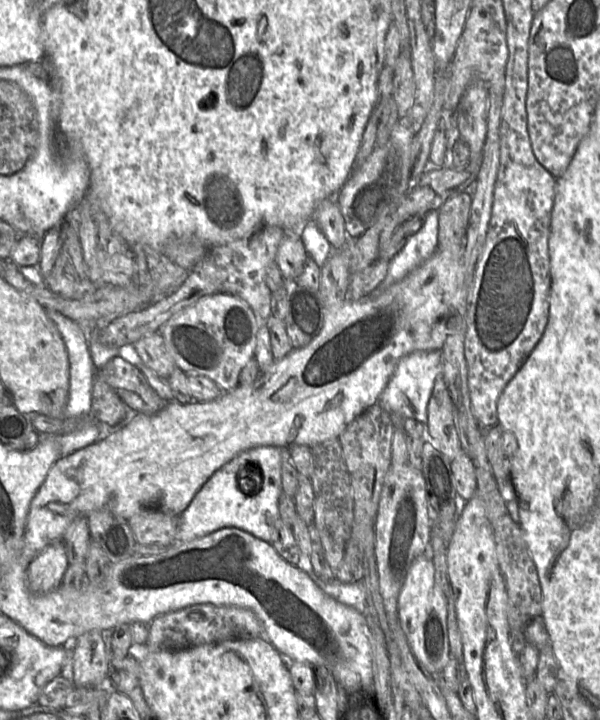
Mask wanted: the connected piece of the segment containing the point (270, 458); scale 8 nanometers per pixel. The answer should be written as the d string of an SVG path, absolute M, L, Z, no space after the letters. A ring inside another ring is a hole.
M258 446L236 455L210 477L179 515L175 542L191 541L221 528L235 527L272 544L275 523L280 518L281 467L281 448Z

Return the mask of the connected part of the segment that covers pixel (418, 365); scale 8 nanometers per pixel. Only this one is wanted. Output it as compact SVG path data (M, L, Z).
M442 350L410 353L398 362L393 375L378 399L378 403L396 418L397 424L401 424L405 418L412 417L426 425L428 402L435 379L440 373L443 373Z

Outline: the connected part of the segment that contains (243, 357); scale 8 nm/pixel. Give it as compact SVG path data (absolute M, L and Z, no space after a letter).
M215 293L202 297L173 315L159 329L176 366L186 374L204 376L216 383L223 392L239 385L239 375L246 364L255 358L259 321L248 303L237 296Z

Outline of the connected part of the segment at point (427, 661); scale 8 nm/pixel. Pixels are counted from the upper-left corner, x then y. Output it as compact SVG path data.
M431 542L430 550L426 550L426 552L417 557L409 569L398 597L398 616L400 625L415 658L432 675L441 675L441 672L451 658L448 632L448 607L446 598L435 580L435 566L432 558Z

